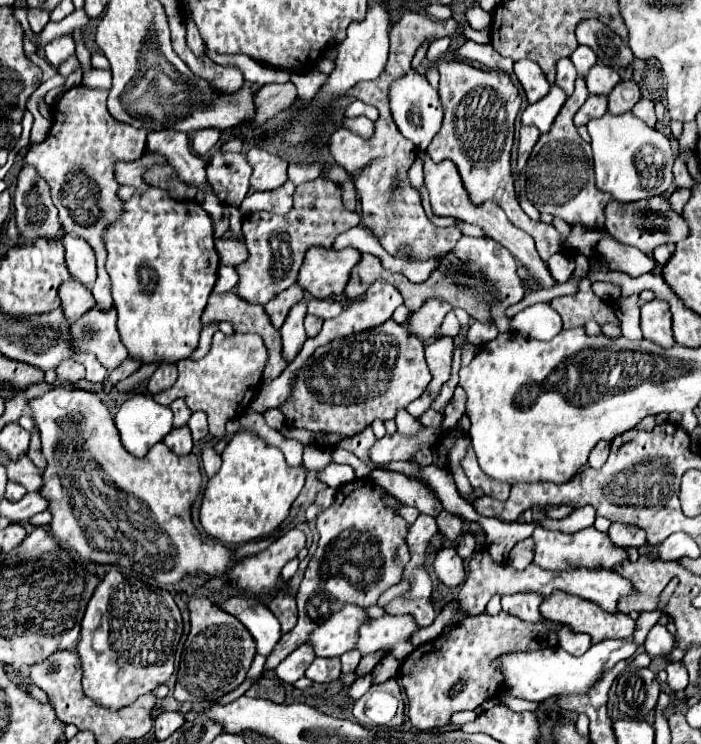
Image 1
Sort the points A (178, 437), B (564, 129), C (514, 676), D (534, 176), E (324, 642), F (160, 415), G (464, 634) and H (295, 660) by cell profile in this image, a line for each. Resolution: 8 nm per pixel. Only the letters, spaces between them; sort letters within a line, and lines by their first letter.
A
B D
C
E
F
G
H

